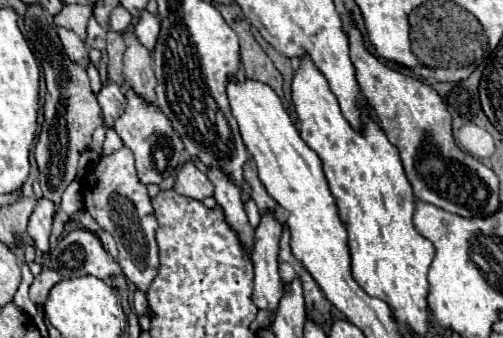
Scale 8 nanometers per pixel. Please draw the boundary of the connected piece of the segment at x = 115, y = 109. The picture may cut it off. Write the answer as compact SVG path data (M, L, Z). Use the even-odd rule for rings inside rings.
M106 80L98 92L98 102L104 112L104 126L112 128L112 120L124 112L124 88L112 80Z

